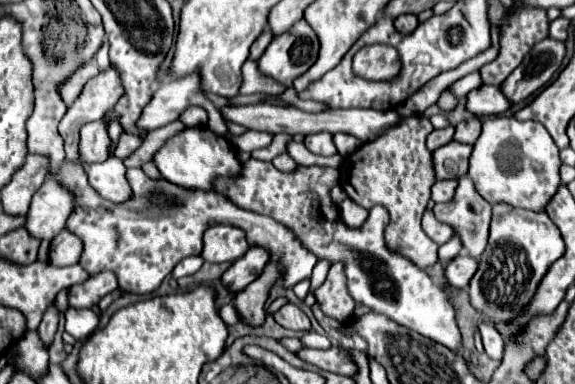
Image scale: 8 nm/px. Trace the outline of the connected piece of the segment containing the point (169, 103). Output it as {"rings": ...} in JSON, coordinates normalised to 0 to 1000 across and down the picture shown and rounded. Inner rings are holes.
{"rings":[[[337,193],[285,214],[271,234],[264,260],[250,276],[243,307],[237,313],[237,333],[247,344],[261,344],[275,328],[289,328],[310,313],[313,292],[327,276],[351,276],[362,292],[362,333],[369,333],[383,354],[397,349],[397,328],[386,313],[386,297],[379,297],[379,281],[362,255],[355,255],[344,198]]]}

